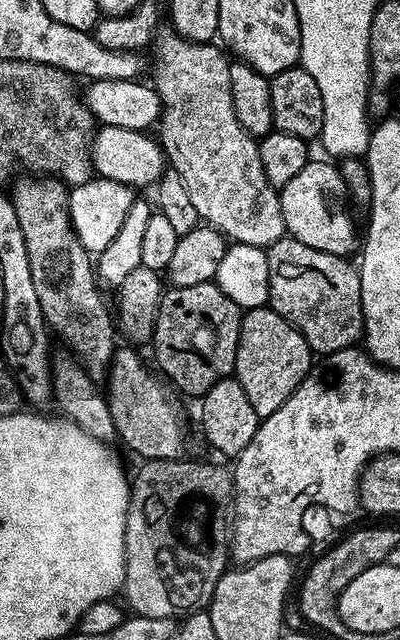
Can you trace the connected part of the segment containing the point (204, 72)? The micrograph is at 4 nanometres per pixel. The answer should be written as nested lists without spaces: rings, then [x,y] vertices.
[[[176,32],[168,33],[162,33],[151,46],[154,62],[152,81],[161,98],[159,141],[168,165],[182,177],[187,196],[202,223],[220,230],[226,239],[234,243],[268,248],[287,234],[281,196],[278,187],[271,185],[263,172],[258,139],[248,134],[235,116],[235,104],[231,104],[230,59],[216,45],[189,42]]]

